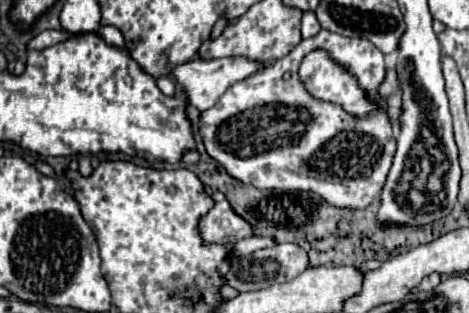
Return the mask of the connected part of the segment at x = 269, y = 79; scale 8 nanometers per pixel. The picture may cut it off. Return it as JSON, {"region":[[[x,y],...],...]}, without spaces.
{"region":[[[321,30],[285,58],[265,64],[261,72],[227,88],[213,108],[201,112],[203,142],[209,156],[245,184],[269,190],[311,190],[339,208],[367,208],[381,192],[395,156],[393,126],[385,114],[387,104],[381,102],[381,110],[369,116],[353,118],[341,106],[309,96],[297,70],[303,56],[315,48],[329,50],[331,58],[345,64],[357,76],[359,86],[377,98],[377,88],[385,78],[381,50],[365,38],[345,38]]]}

